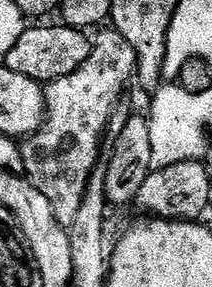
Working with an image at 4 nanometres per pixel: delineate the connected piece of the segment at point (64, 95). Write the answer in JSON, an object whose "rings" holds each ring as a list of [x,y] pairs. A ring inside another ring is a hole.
{"rings":[[[103,28],[98,31],[99,42],[92,45],[89,52],[89,60],[77,68],[69,76],[61,76],[61,80],[53,80],[46,83],[43,91],[43,123],[39,125],[39,131],[30,134],[28,138],[22,139],[21,149],[23,151],[23,163],[27,178],[37,188],[37,192],[45,195],[49,200],[49,208],[53,208],[53,216],[62,226],[69,227],[81,208],[81,200],[85,196],[87,182],[91,179],[91,173],[95,167],[100,165],[99,145],[107,134],[107,125],[111,123],[111,117],[116,106],[120,105],[123,89],[136,77],[137,56],[133,48],[129,48],[129,40],[121,36],[113,28]]]}

